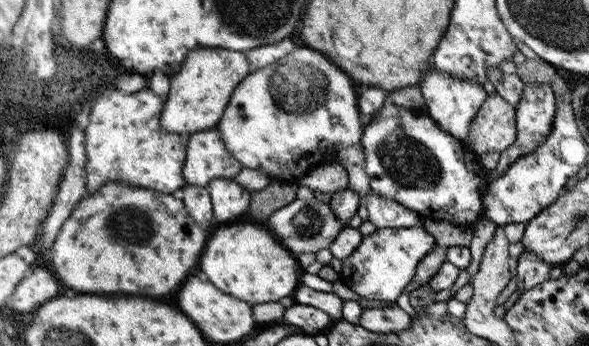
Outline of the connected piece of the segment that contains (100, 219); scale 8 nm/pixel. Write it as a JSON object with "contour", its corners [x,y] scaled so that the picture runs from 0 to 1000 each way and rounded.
{"contour":[[[194,523],[170,538],[163,561],[143,561],[102,650],[81,725],[95,806],[122,838],[272,855],[333,786],[350,691],[350,671],[319,624],[306,575]]]}

